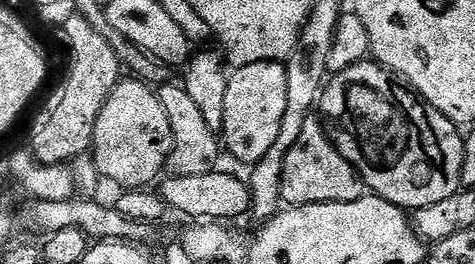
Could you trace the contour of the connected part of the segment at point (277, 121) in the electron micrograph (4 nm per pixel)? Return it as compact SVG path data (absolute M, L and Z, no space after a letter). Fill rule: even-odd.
M259 63L235 68L229 74L226 89L226 113L222 143L240 163L251 165L262 161L282 129L282 117L286 113L286 66L284 63Z

